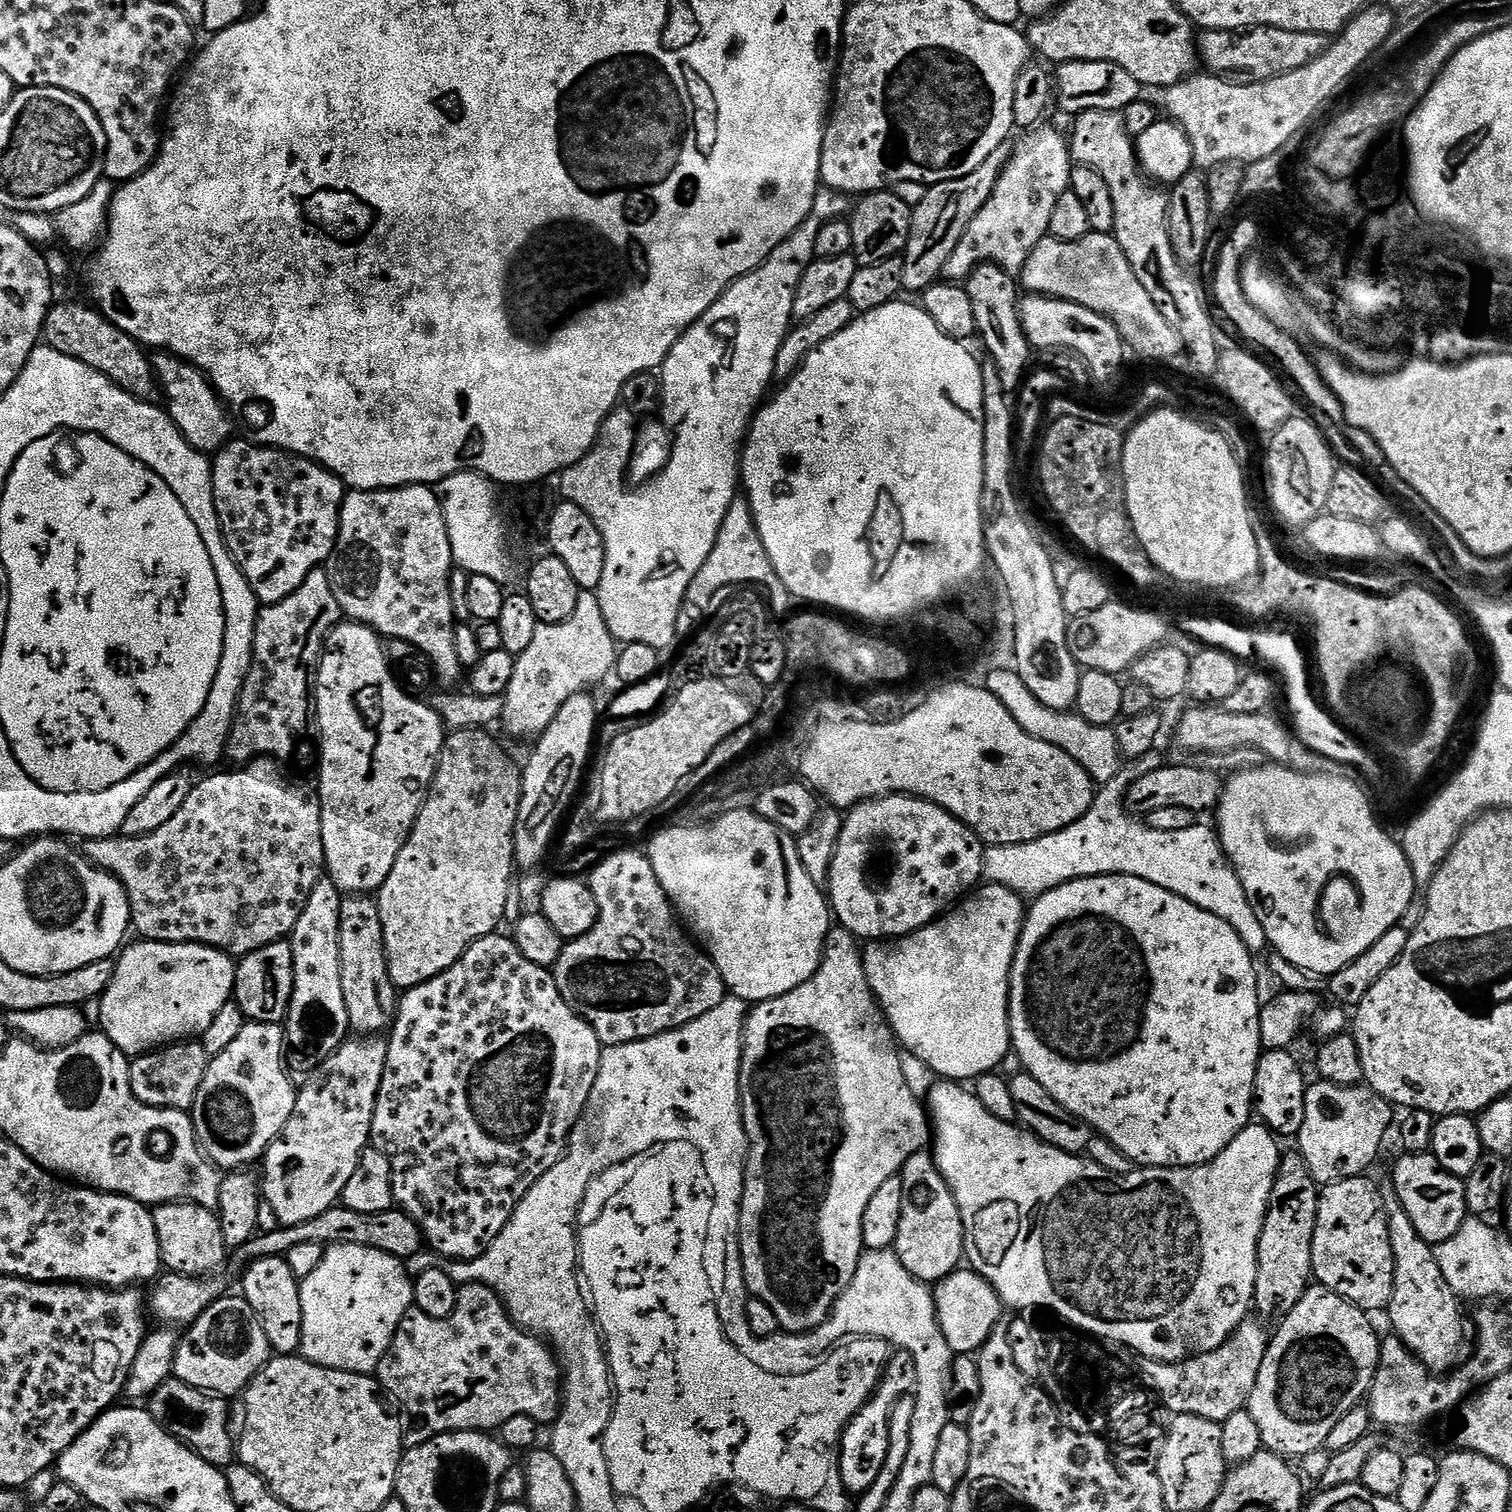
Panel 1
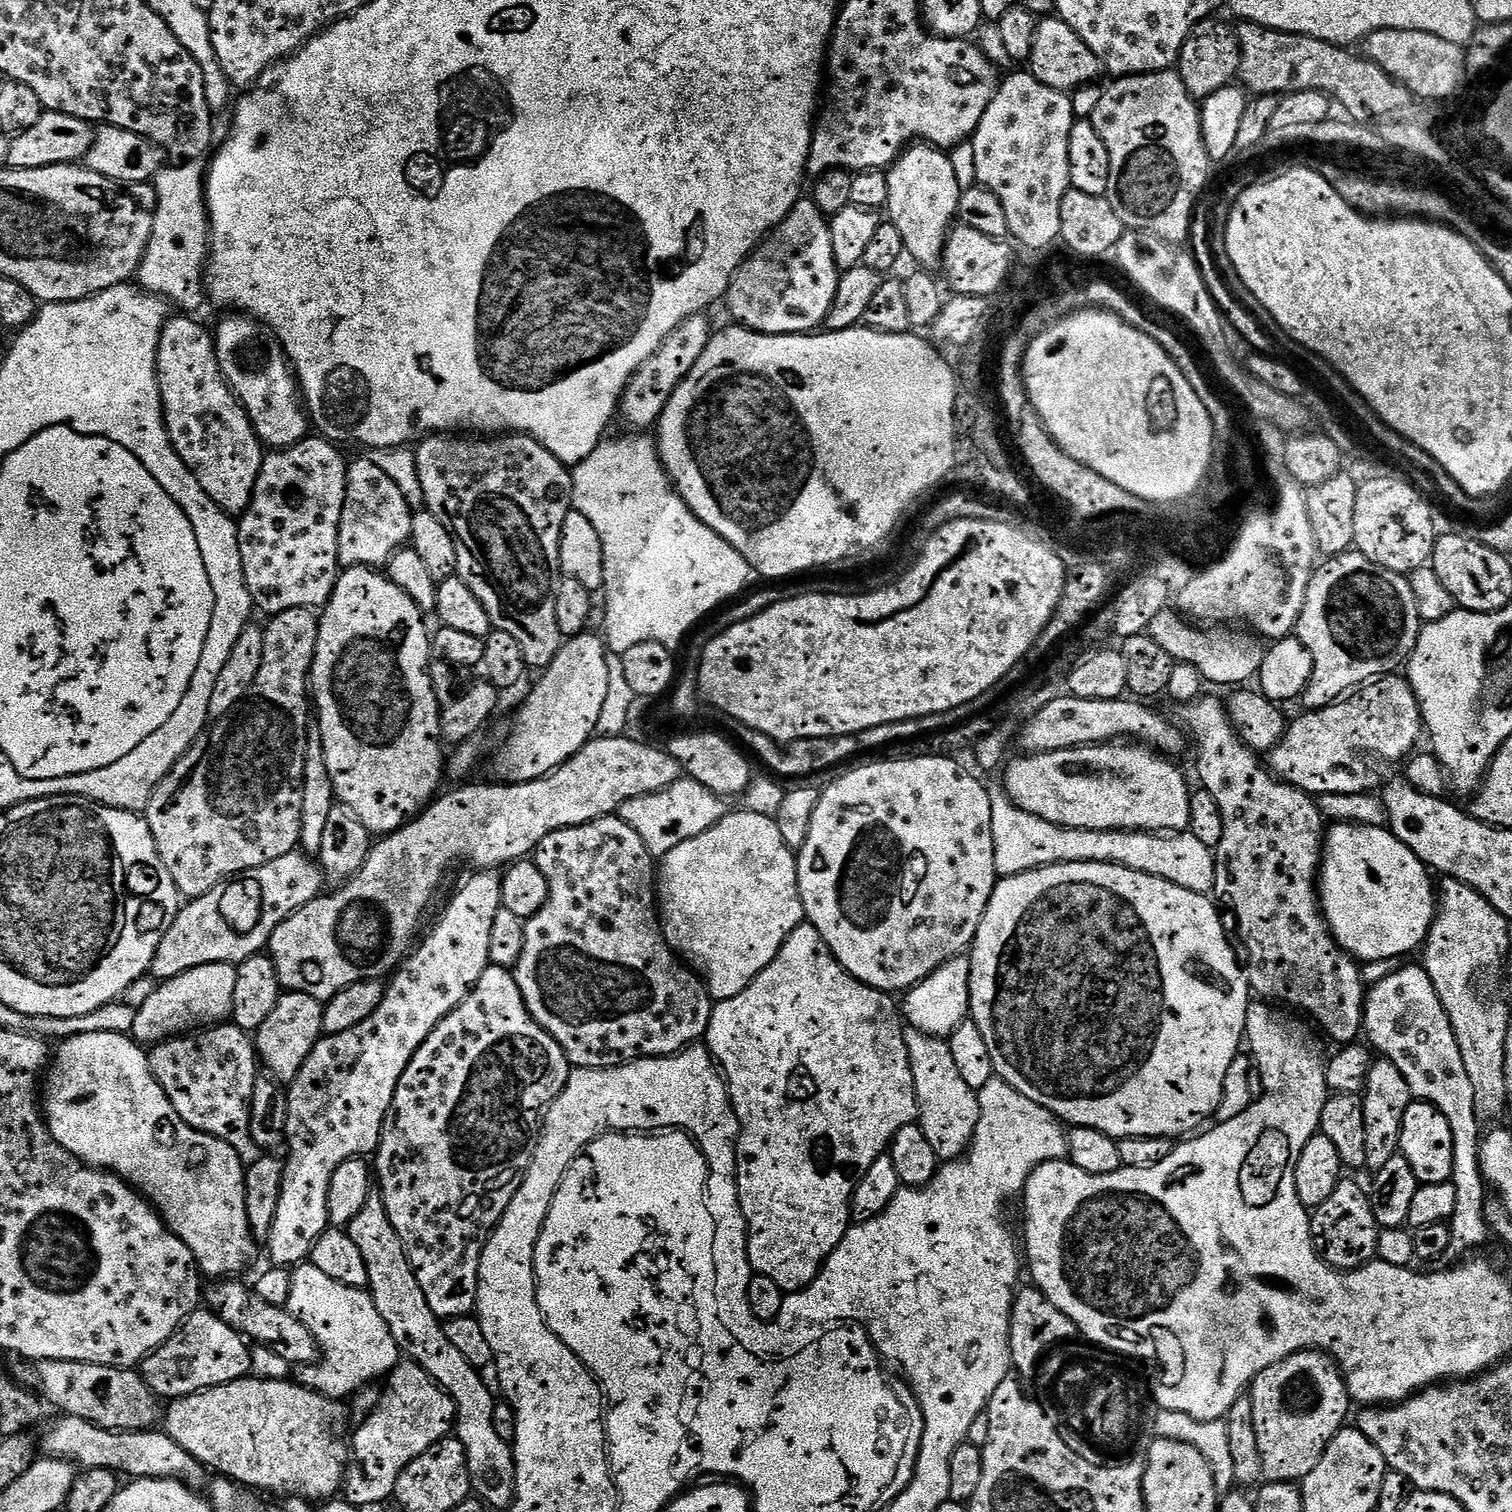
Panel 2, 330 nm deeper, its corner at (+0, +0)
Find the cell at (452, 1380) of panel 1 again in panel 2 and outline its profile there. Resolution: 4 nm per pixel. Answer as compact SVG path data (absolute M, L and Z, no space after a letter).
M401 1362L388 1373L386 1383L388 1389L384 1396L382 1392L375 1408L363 1417L364 1425L357 1430L356 1437L350 1440L350 1459L344 1474L342 1496L361 1510L368 1510L371 1504L380 1504L383 1500L391 1501L395 1497L396 1483L402 1470L406 1470L406 1466L410 1466L410 1462L414 1462L418 1454L426 1454L430 1446L445 1439L453 1431L456 1422L456 1403L433 1382L430 1374L422 1370L422 1366Z

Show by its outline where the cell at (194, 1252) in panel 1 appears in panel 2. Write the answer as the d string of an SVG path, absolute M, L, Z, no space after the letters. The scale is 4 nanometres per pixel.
M216 1278L205 1283L202 1300L207 1311L226 1322L226 1326L239 1332L253 1345L261 1344L266 1351L273 1352L278 1359L285 1360L288 1364L303 1366L315 1364L321 1359L320 1347L310 1330L306 1330L306 1326L302 1326L302 1322L298 1322L298 1318L294 1318L287 1307L279 1308L261 1299L249 1285L247 1288L240 1278Z

